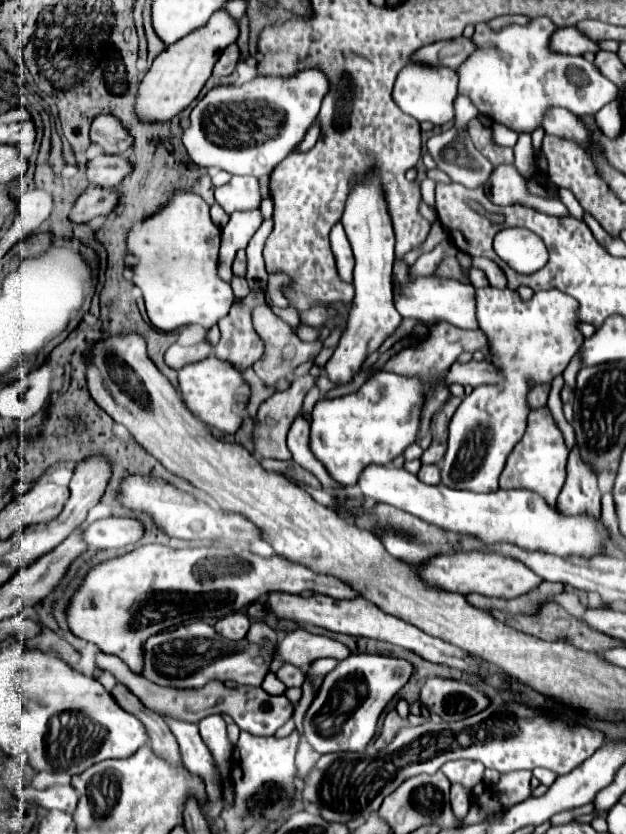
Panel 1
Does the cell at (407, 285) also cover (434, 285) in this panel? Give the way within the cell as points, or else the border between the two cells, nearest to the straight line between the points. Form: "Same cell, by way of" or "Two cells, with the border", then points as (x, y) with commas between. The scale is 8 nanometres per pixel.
Same cell, by way of (421, 292)

